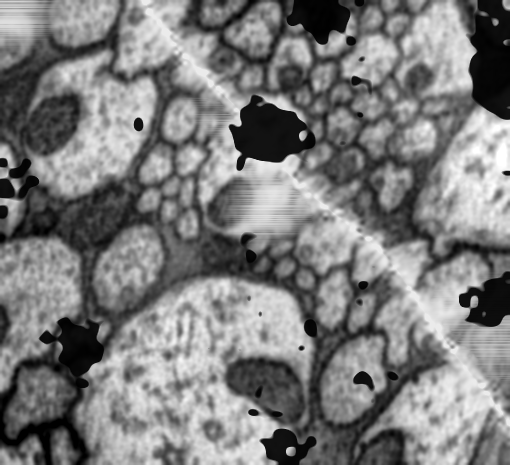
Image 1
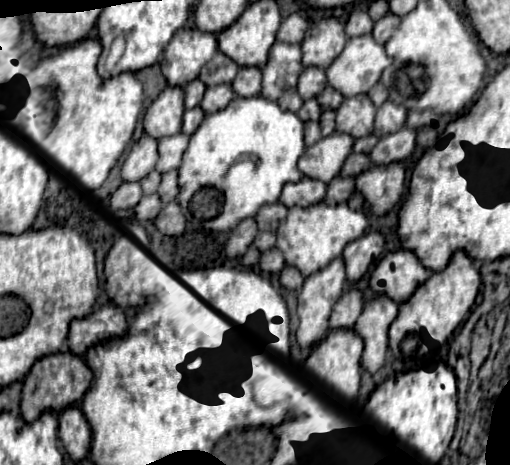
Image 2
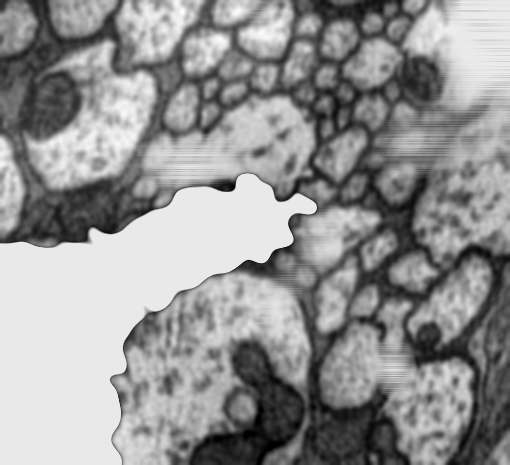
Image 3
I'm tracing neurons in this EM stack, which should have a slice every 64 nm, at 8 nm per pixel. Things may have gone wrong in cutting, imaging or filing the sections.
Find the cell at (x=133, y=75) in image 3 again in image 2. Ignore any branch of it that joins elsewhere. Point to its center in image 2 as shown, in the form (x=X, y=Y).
(x=61, y=134)

